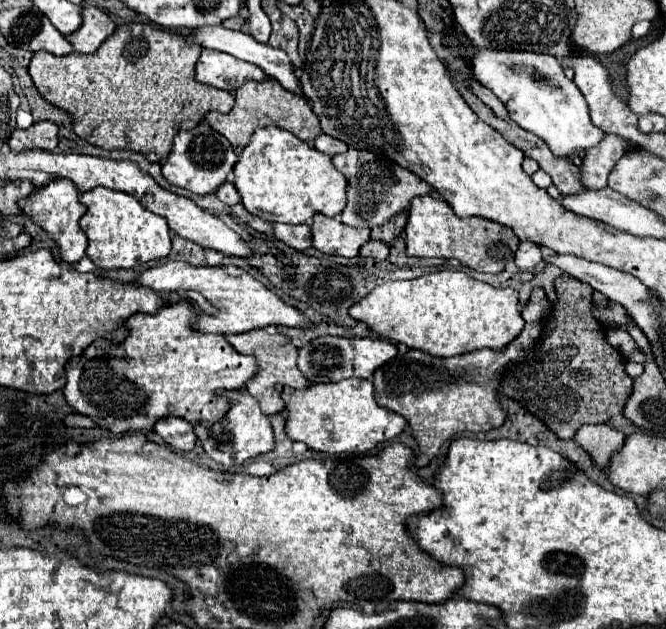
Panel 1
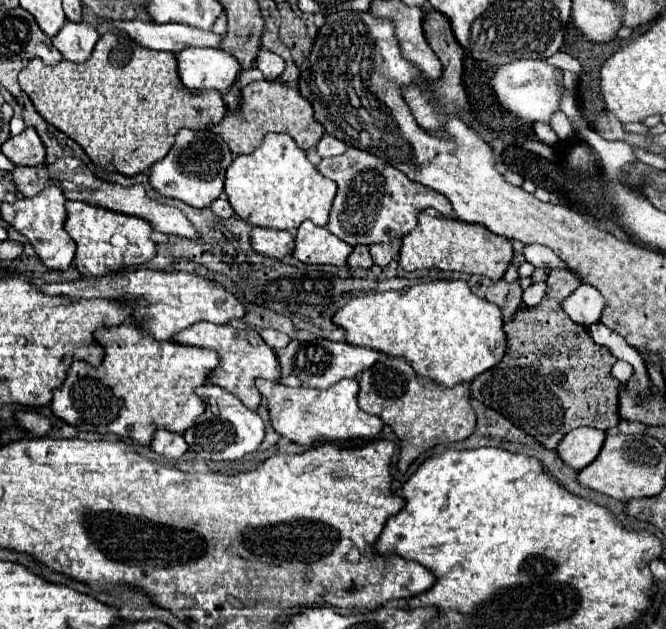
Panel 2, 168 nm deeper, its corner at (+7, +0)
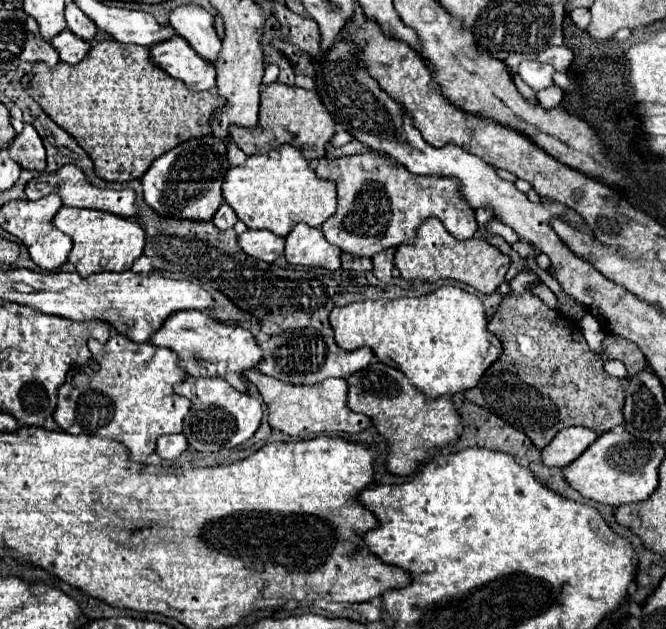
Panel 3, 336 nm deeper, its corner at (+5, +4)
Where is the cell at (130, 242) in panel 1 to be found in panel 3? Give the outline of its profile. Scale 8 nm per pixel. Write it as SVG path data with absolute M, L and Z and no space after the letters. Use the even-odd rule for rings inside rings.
M62 207L52 223L72 237L74 247L68 255L68 261L74 263L76 273L80 273L80 277L88 277L92 273L102 271L128 271L144 249L144 231L136 221L130 221L128 217L110 215L96 209Z

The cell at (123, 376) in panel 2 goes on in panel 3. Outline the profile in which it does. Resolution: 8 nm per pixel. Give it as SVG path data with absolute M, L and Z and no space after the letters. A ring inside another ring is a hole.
M114 333L108 343L88 341L92 357L98 361L100 369L92 371L90 367L78 369L60 389L58 389L58 405L54 411L56 425L72 435L96 435L108 437L122 443L128 449L128 455L136 463L146 463L146 457L154 453L156 441L160 435L180 433L182 419L190 409L190 401L174 393L174 385L184 379L182 369L178 367L178 357L166 347L154 347L150 343L134 343L126 335Z

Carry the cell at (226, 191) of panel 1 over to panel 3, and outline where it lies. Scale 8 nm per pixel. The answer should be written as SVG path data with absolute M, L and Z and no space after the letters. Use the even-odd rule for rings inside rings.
M220 205L220 209L216 211L216 215L214 215L214 219L212 219L212 223L218 227L218 229L232 229L234 225L236 225L236 221L238 221L238 217L232 213L232 209L228 207L228 205Z

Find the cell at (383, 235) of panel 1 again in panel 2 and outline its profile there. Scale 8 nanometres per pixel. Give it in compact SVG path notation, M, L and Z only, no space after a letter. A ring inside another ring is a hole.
M392 239L392 241L386 241L386 243L376 243L376 245L370 245L370 255L372 255L376 265L384 267L384 265L388 265L398 255L400 245L402 245L402 239Z

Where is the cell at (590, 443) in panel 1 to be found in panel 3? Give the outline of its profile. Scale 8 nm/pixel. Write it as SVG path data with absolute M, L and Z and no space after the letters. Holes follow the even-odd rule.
M566 427L542 449L542 463L548 467L566 467L580 457L598 435L584 427Z

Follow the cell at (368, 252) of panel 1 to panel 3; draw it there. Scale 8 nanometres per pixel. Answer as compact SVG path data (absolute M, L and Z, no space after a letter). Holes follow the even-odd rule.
M348 253L342 255L342 269L346 271L370 271L372 269L372 261L368 257L348 257Z

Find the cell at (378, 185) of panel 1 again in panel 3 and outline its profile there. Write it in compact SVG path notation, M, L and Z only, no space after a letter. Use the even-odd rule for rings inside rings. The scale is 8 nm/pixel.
M360 153L360 155L350 155L350 157L340 157L340 159L318 159L316 175L320 179L336 183L338 189L338 211L322 223L320 231L322 235L336 247L340 247L344 253L358 255L358 257L374 257L376 253L390 249L390 247L400 247L400 245L410 245L416 239L418 227L430 219L436 217L442 221L446 231L456 237L458 241L474 237L478 231L478 223L474 219L472 207L464 201L460 193L460 181L456 177L442 177L442 175L418 175L414 179L408 169L398 167L388 163L386 157L376 155L376 153Z

